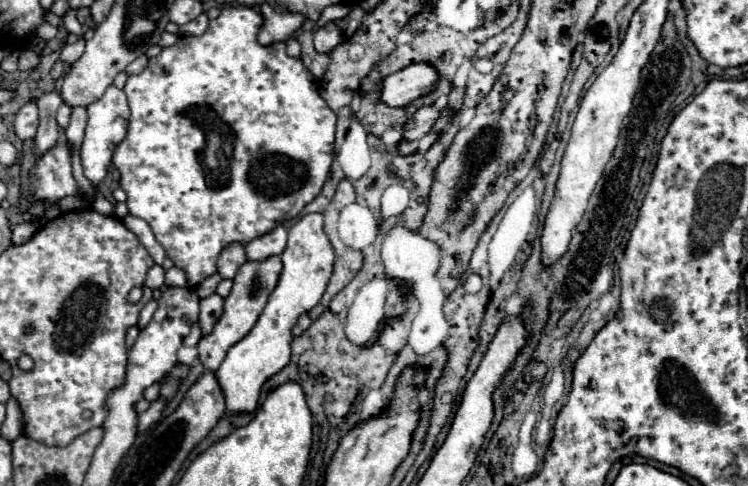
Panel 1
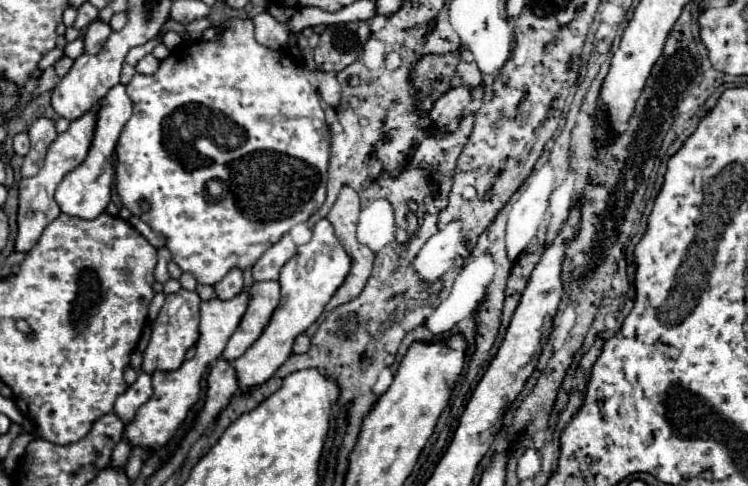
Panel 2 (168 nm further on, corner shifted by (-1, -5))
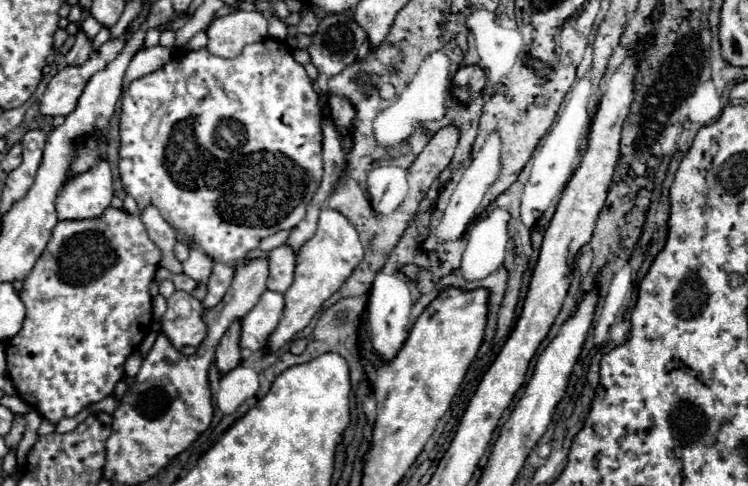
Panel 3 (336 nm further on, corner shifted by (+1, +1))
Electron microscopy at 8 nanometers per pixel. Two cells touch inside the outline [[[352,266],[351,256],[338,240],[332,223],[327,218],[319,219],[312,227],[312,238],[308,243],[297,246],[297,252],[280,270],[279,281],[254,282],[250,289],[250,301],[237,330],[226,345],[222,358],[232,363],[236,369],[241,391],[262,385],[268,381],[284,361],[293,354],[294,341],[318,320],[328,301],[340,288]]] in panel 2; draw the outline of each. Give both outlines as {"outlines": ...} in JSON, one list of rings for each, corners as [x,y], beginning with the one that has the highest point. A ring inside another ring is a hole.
{"outlines":[[[[327,218],[319,219],[312,227],[310,241],[297,246],[297,252],[280,270],[281,299],[269,325],[242,357],[231,361],[236,369],[241,391],[268,381],[293,354],[294,341],[318,320],[328,301],[350,274],[351,266],[351,256],[338,240],[332,223]]],[[[279,281],[254,282],[250,289],[250,301],[237,330],[226,345],[222,358],[234,361],[242,357],[269,325],[281,299]]]]}

